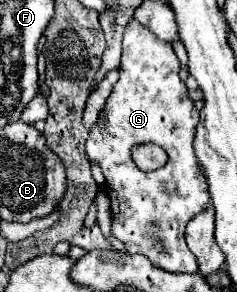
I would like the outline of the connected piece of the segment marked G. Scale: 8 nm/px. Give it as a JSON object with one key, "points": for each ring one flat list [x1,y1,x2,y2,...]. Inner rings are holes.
{"points":[[132,18,132,22,128,22,126,26,122,60,118,70,120,78,114,84,102,112,98,114,98,118,104,118,104,124,96,122,90,128,90,136,86,140,88,160,92,164,98,164,106,178,106,194,112,202,112,234,126,244,128,254,142,254,154,266,166,272,198,272,196,256,190,252,184,240,184,228,192,220,192,214,198,214,200,210,210,206,206,176,192,148,196,124,200,122,200,112,194,108,194,102,188,98,188,90,178,76,180,62,172,46,156,38,156,34,136,22,136,18],[148,142,162,146,168,154,166,166,152,172,140,170,132,160,132,148,136,144]]}

